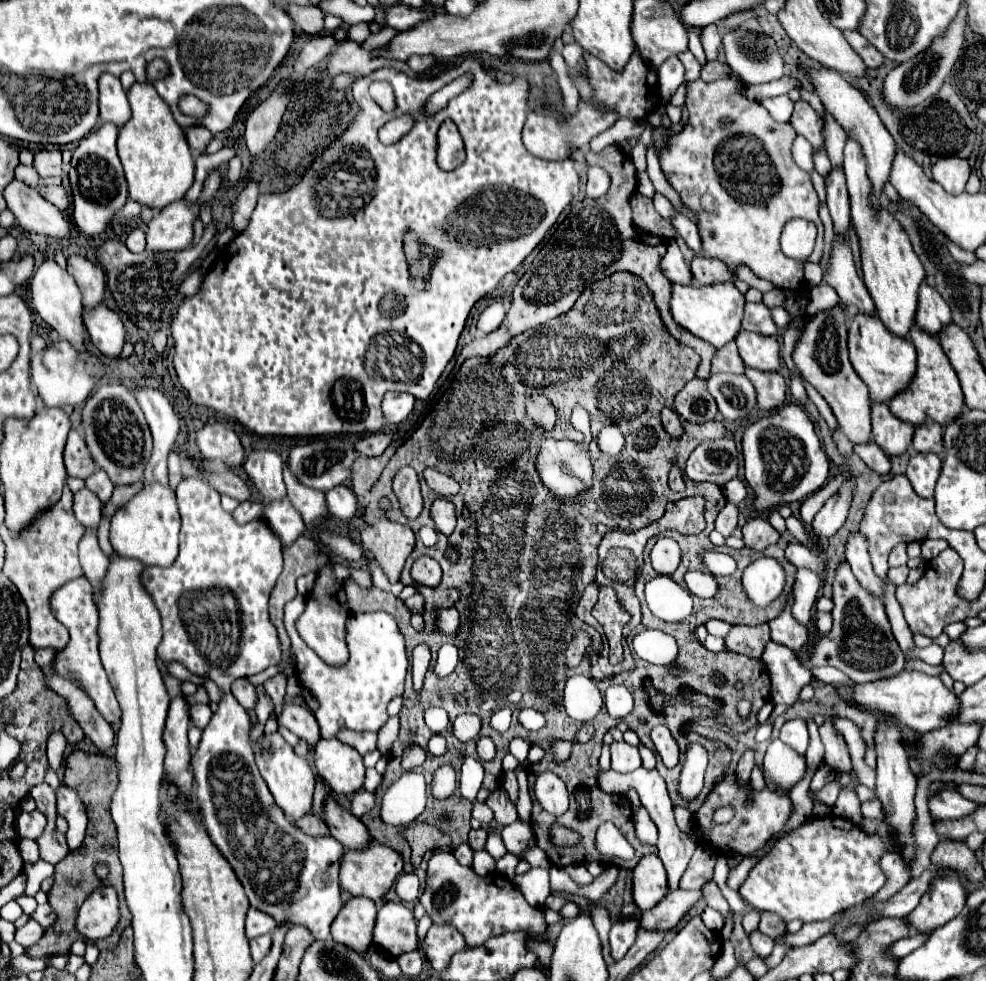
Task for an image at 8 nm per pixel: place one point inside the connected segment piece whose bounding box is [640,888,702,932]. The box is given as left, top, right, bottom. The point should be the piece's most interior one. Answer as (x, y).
(667, 914)

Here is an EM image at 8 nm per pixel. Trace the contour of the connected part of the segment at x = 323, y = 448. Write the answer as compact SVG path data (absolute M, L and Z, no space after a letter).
M334 436L334 438L314 440L310 444L294 446L288 454L288 468L296 476L296 480L300 480L300 484L320 490L320 492L328 492L334 486L348 482L350 466L354 462L354 458L356 458L356 452L354 452L350 440L342 440L340 436Z

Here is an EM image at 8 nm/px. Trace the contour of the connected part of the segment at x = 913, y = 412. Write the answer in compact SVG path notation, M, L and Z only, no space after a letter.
M912 326L910 340L916 346L918 352L918 364L916 364L916 374L912 382L906 386L906 390L898 392L890 402L888 408L892 410L894 416L898 416L904 422L910 422L914 426L922 422L938 422L938 424L948 424L952 418L956 418L962 412L962 388L958 384L958 376L954 368L950 366L940 342L936 336L928 336L926 332L920 332L916 326Z

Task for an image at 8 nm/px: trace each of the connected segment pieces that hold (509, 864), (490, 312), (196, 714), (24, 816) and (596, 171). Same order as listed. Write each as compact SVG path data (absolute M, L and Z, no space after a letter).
M506 854L500 862L496 862L496 870L504 876L504 878L508 878L508 880L514 880L514 876L516 876L516 866L518 866L518 858L514 856L514 854Z
M498 300L498 302L492 302L478 318L478 332L482 336L494 332L502 322L504 322L504 316L508 312L508 302L504 300Z
M192 704L190 706L190 718L192 718L192 724L198 726L198 728L206 728L210 718L212 718L212 710L208 704Z
M40 810L34 812L20 812L18 820L16 820L16 828L18 834L24 838L38 838L40 832L46 826L46 816Z
M592 166L588 170L588 184L586 184L586 194L590 198L600 198L608 192L610 188L610 176L608 172L604 172L604 168L600 166Z

